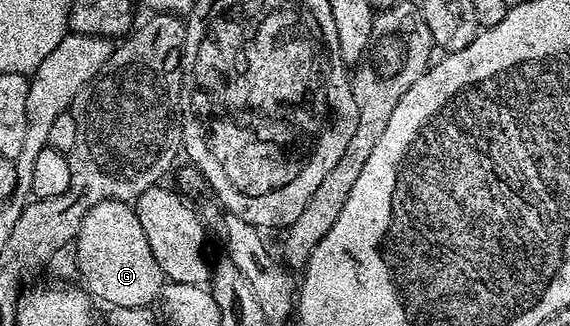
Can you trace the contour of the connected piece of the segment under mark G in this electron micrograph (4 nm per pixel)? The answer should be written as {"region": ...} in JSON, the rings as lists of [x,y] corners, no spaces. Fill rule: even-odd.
{"region":[[[105,199],[100,205],[92,205],[84,213],[76,242],[78,274],[85,290],[95,300],[103,299],[110,307],[150,307],[159,298],[164,276],[129,202]]]}

